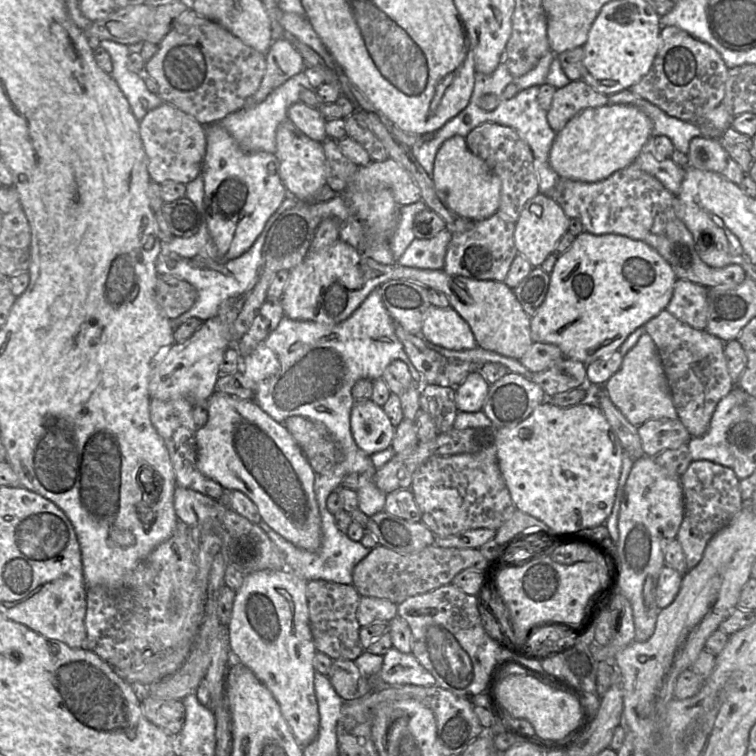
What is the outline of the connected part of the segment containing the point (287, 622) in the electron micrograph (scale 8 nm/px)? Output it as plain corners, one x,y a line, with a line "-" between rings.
289,569
260,570
246,574
242,586
235,593
231,619
228,625
228,642
233,659
248,667
255,674
255,676
270,690
277,703
279,704
281,714
285,719
292,735
301,747
311,743
316,738
319,729
318,703
314,690
314,675
316,672
314,668
314,657
317,650
314,645
310,628
309,609
306,598
307,583
308,581
299,577

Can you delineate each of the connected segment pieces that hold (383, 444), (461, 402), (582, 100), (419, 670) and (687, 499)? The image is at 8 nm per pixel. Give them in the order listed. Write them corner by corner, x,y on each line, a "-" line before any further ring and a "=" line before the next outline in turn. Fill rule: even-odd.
371,399
354,403
350,428
357,446
369,456
389,448
396,429
383,408
=
480,370
468,374
456,389
456,407
460,412
478,412
483,409
490,384
=
584,80
570,81
556,89
547,120
551,128
560,132
577,113
586,108
597,108
608,104
608,96
594,90
=
391,647
383,655
383,665
378,677
384,685
437,686
434,676
427,671
412,653
402,653
=
709,460
692,461
680,477
684,498
684,518
677,540
682,546
687,568
695,568
701,561
708,542
728,525
744,505
740,480
732,468

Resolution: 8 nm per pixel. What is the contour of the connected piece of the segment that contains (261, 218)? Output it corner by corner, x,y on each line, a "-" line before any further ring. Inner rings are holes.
219,123
208,125
205,131
203,216
219,260
227,262
238,258
254,244
268,219
284,201
287,189
280,178
275,154
244,151

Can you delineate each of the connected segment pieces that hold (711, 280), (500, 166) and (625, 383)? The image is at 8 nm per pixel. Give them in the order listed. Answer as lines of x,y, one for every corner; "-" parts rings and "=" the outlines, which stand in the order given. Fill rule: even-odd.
634,162
600,182
585,183
561,178
556,185
554,200
568,218
579,219
584,230
591,234
619,234
645,242
670,264
678,279
707,288
734,288
747,277
738,264
715,268
701,260
693,234
676,215
676,195
=
491,122
477,126
465,139
470,151
485,161
501,180
501,204
497,213
516,224
527,202
540,193
531,147
511,127
=
648,333
641,335
623,356
620,369
604,384
604,391
634,426
640,426
648,420
678,418
657,347

